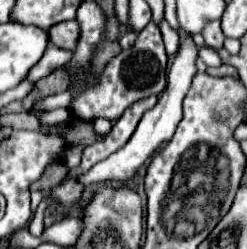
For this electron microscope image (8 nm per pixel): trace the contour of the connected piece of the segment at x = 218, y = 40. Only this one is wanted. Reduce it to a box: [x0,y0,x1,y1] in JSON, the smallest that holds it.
[202,21,224,49]

